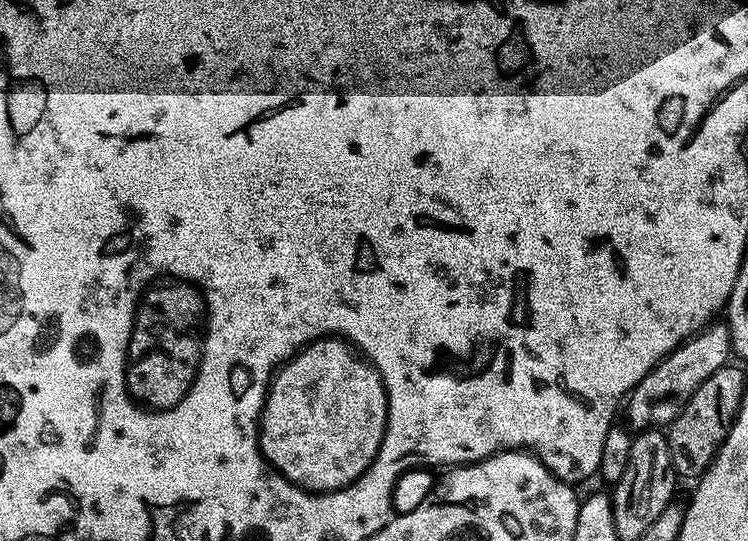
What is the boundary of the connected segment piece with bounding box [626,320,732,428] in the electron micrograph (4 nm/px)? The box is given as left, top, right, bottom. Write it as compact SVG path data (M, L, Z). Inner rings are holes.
M719 320L710 322L694 332L683 344L676 347L674 351L669 352L663 360L651 368L642 382L639 383L639 386L632 389L626 402L626 408L628 404L628 418L634 425L638 426L636 428L664 426L671 423L673 417L680 411L682 403L693 395L696 388L701 385L706 378L712 376L720 368L725 367L729 363L728 356L731 357L732 354L729 328L727 323L718 321Z

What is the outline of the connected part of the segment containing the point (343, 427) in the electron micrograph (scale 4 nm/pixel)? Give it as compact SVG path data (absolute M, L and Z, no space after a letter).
M321 338L301 348L273 375L258 425L260 451L293 484L309 490L342 488L352 484L372 464L387 421L388 395L375 368L343 339Z

